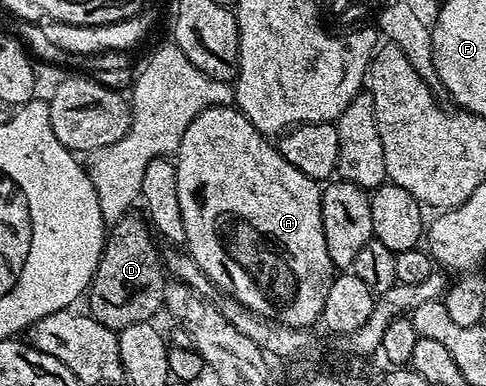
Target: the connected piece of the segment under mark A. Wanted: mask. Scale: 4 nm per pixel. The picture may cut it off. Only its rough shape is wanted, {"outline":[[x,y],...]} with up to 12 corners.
{"outline":[[240,108],[175,153],[214,289],[312,329],[335,275],[322,185]]}

